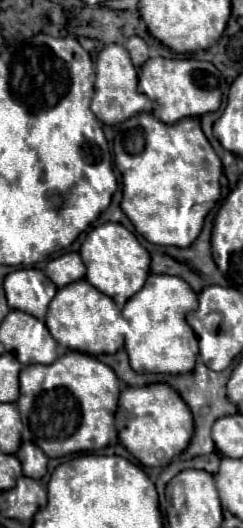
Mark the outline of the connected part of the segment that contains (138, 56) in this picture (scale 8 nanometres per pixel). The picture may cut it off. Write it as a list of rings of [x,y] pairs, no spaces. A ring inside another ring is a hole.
[[[131,36],[131,38],[127,40],[125,48],[129,50],[131,60],[133,60],[133,64],[135,64],[137,68],[141,68],[141,64],[143,64],[145,60],[149,60],[149,48],[147,48],[147,44],[145,44],[139,36]]]

